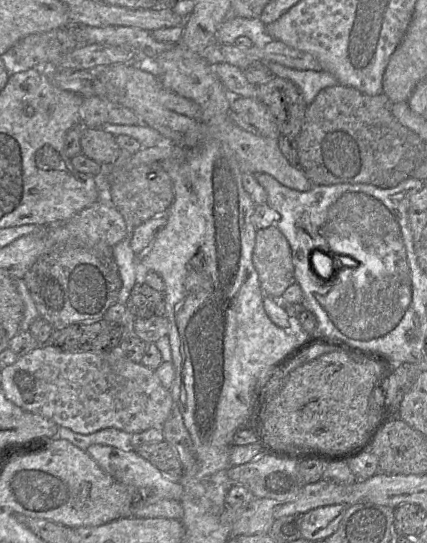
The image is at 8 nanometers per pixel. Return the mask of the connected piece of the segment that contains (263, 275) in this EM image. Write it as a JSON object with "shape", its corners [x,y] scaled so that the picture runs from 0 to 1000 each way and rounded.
{"shape":[[[644,413],[602,424],[593,486],[604,501],[609,527],[621,543],[656,551],[665,536],[693,519],[679,451]]]}

